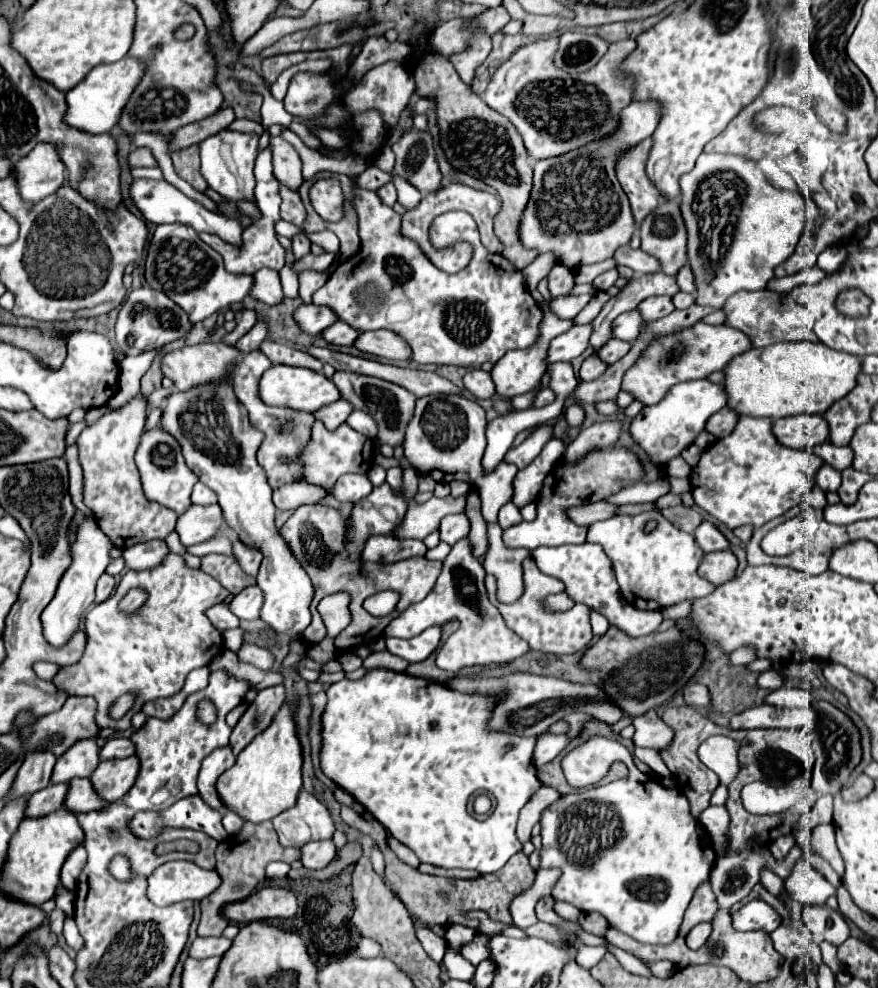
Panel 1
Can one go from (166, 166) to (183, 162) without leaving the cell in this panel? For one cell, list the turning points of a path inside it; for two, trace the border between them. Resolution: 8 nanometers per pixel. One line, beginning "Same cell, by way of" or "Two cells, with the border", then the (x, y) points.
Two cells, with the border (170, 153), (176, 174), (190, 186), (204, 193)

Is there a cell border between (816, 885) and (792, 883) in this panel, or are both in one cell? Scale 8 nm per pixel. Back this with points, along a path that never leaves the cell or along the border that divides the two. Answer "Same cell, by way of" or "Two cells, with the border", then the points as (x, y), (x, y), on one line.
Same cell, by way of (793, 884)

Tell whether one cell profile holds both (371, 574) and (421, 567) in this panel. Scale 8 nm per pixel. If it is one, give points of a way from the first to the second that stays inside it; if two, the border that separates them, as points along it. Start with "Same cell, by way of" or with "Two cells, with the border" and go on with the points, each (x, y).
Same cell, by way of (412, 565)

